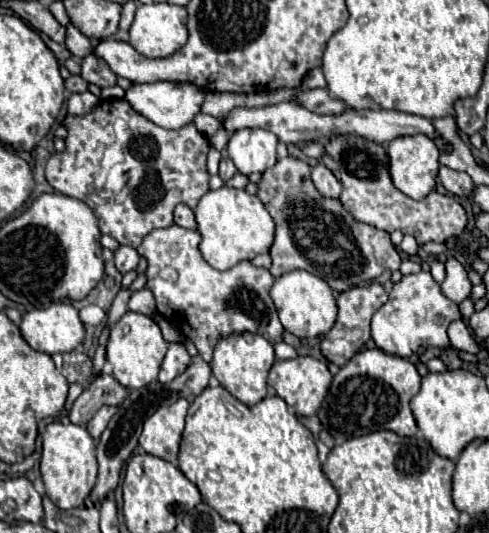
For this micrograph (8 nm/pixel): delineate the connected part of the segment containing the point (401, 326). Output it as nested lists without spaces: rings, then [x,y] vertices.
[[[418,272],[402,276],[390,290],[388,302],[372,318],[372,338],[376,346],[388,354],[408,358],[418,352],[418,348],[450,348],[448,326],[462,318],[456,302],[446,298],[440,290],[440,284],[434,282],[430,272]]]

